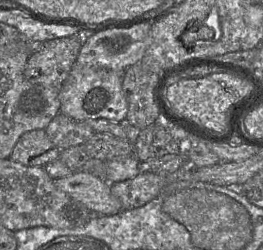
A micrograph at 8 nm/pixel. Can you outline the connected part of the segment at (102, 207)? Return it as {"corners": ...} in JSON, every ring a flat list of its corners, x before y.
{"corners":[[73,171,69,176,54,179,55,186,86,206,94,216,116,215,123,211,120,201,111,194,110,183,90,172]]}

